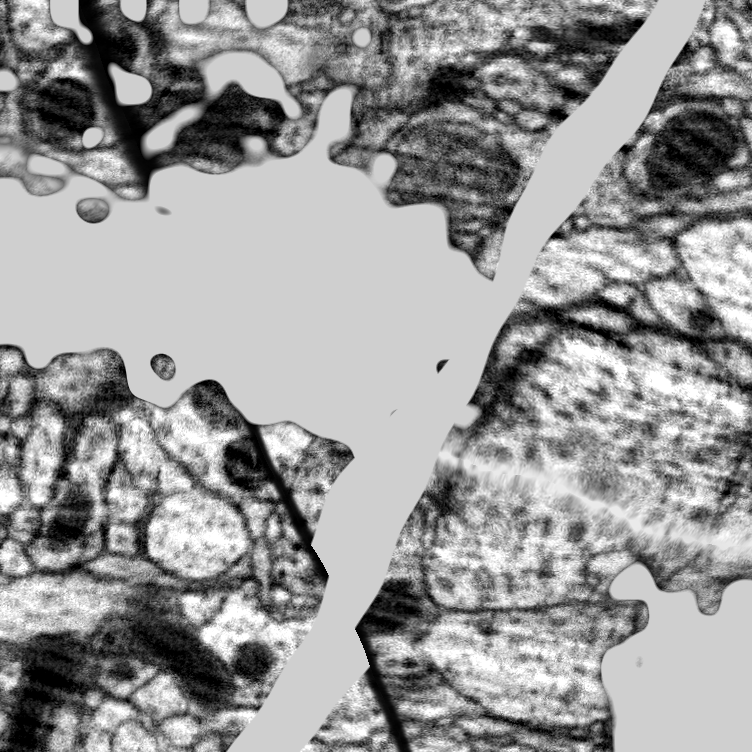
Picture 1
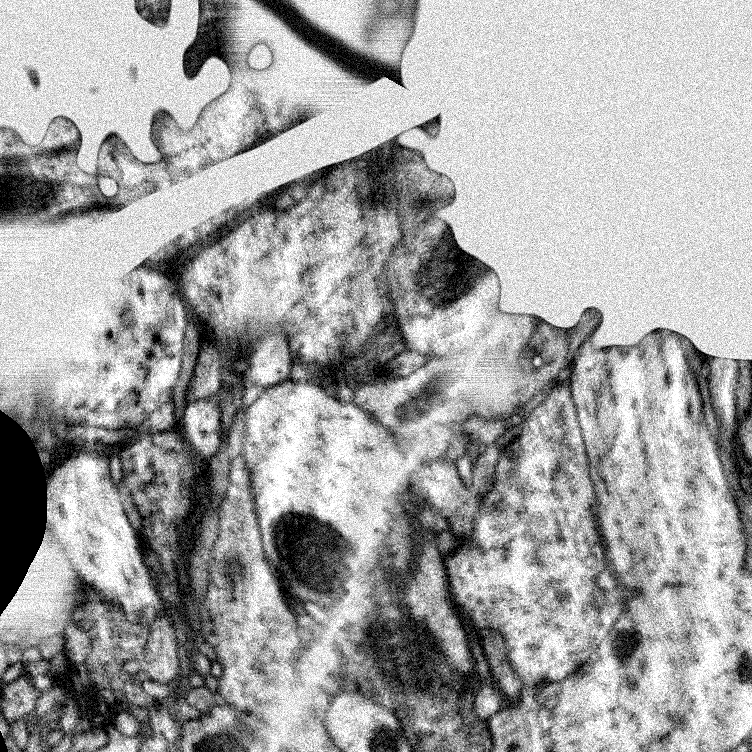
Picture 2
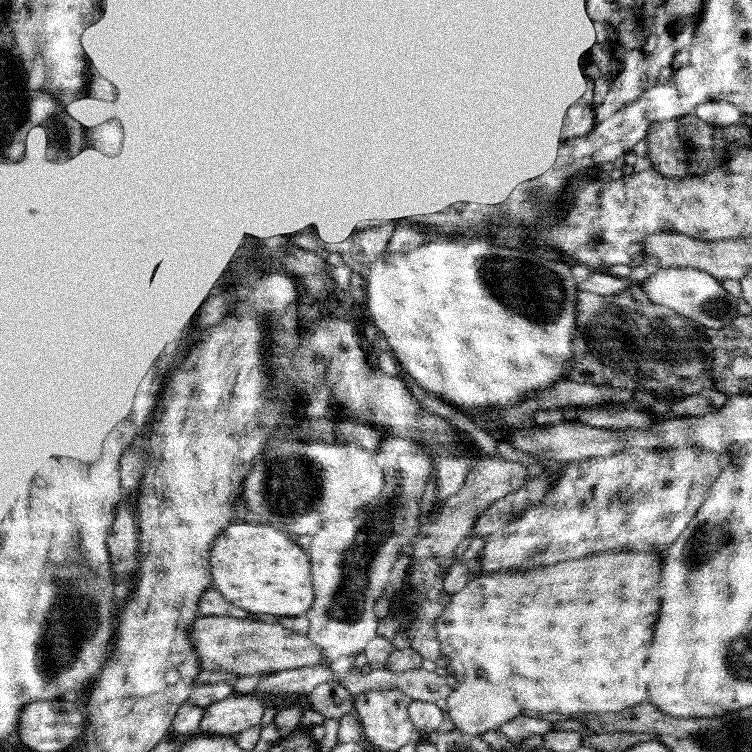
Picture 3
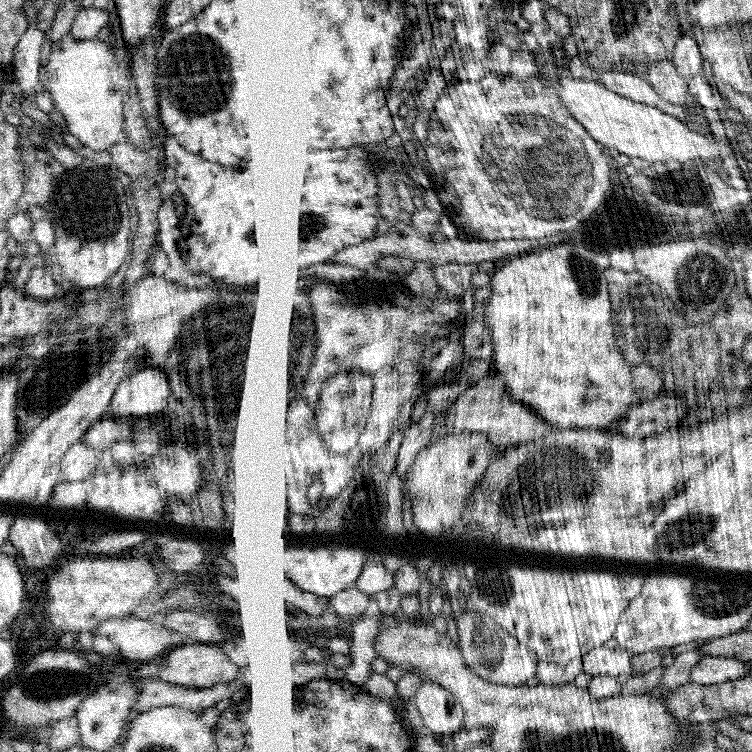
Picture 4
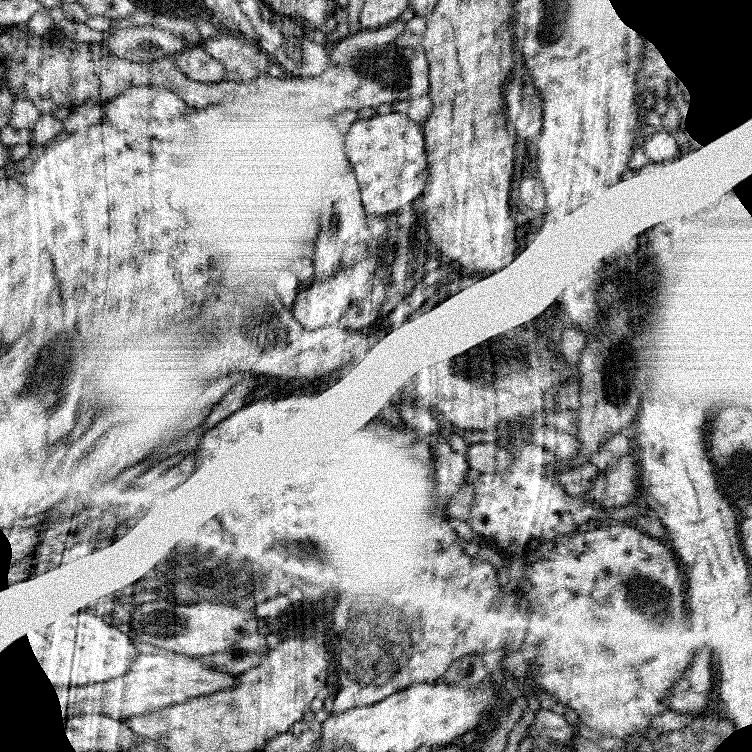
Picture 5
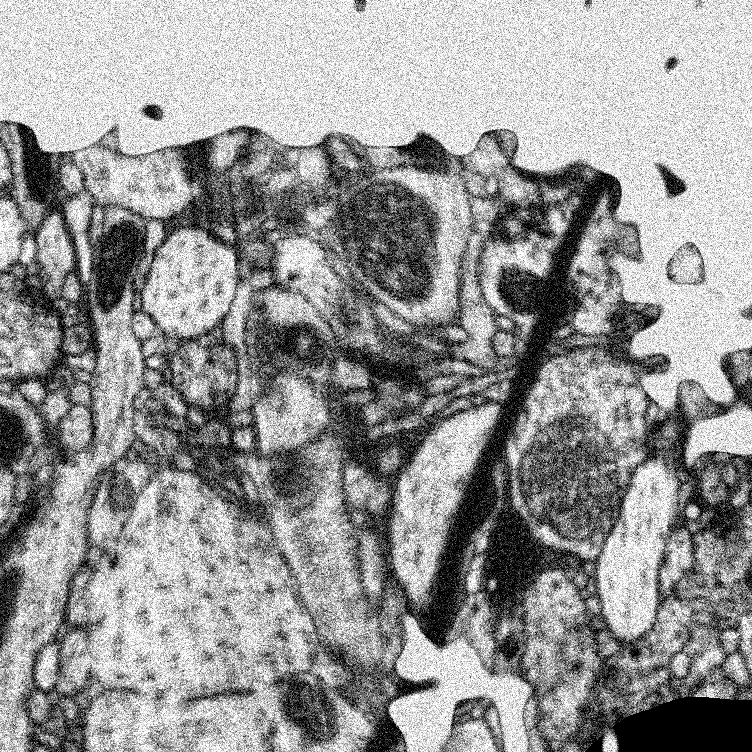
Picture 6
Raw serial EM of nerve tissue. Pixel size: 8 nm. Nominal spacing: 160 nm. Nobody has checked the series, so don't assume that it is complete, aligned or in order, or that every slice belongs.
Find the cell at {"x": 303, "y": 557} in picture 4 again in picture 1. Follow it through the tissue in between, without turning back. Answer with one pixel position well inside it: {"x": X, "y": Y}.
{"x": 197, "y": 534}

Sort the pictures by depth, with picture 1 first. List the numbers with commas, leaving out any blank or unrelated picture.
1, 2, 3, 5, 6, 4

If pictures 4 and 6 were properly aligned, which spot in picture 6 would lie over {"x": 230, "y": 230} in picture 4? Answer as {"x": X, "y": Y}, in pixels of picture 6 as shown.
{"x": 523, "y": 251}

